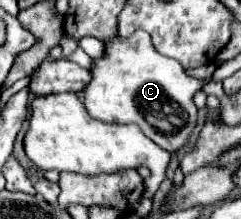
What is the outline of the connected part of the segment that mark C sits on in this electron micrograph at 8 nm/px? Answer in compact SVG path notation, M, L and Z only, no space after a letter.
M145 31L123 39L115 35L105 43L105 55L93 59L91 83L83 89L81 101L93 119L105 123L137 123L139 129L165 151L177 151L185 145L197 123L193 93L201 83L189 77L175 59L159 55Z

